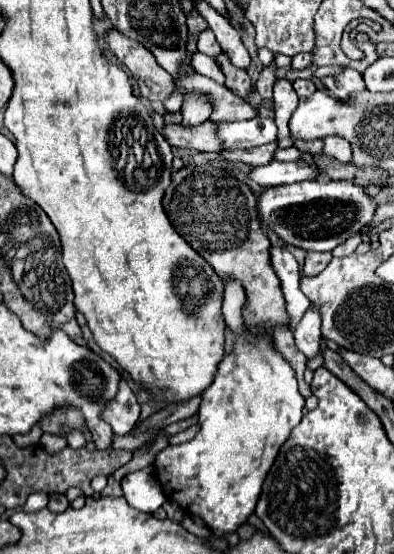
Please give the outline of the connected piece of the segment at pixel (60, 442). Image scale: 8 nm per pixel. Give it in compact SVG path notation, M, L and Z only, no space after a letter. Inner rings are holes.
M42 434L42 446L46 448L46 452L54 454L54 452L64 450L68 444L66 444L66 440L60 438L60 436L54 436L54 434Z

